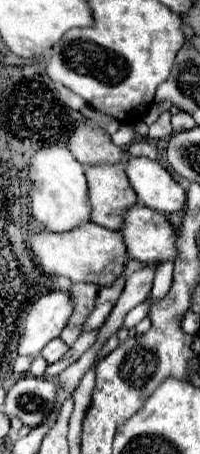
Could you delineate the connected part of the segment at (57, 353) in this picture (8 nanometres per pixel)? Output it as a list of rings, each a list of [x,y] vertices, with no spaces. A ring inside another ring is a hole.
[[[54,339],[54,341],[50,341],[50,343],[44,347],[42,357],[44,357],[48,363],[56,363],[56,361],[60,361],[60,359],[64,357],[66,351],[68,351],[68,345],[62,343],[60,339]]]

